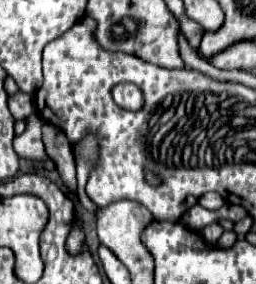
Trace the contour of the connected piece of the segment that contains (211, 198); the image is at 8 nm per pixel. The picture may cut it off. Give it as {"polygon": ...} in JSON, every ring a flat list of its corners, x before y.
{"polygon":[[207,192,207,194,203,194,201,196,201,200,199,200,199,204,201,206,207,206,207,208,219,208,219,206,223,206,225,202,223,202,223,198,217,194,217,192]]}

